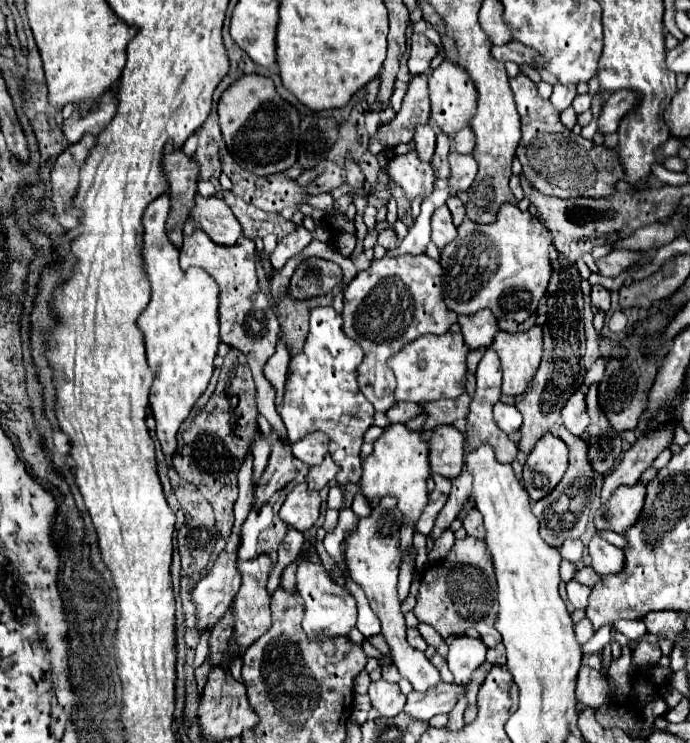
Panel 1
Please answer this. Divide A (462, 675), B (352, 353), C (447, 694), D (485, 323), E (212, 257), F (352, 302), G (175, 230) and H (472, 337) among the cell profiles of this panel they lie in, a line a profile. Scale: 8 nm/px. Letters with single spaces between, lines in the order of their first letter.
A
B
C
D H
E
F
G

